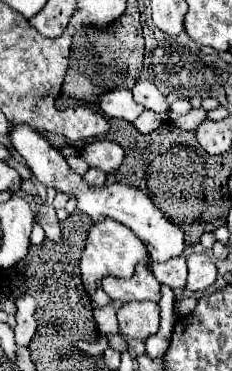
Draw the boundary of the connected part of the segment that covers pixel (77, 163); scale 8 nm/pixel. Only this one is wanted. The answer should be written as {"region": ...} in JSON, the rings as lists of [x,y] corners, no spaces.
{"region":[[[79,154],[66,157],[66,163],[70,165],[72,171],[76,171],[76,173],[80,173],[80,175],[84,175],[84,173],[88,171],[88,164]]]}

